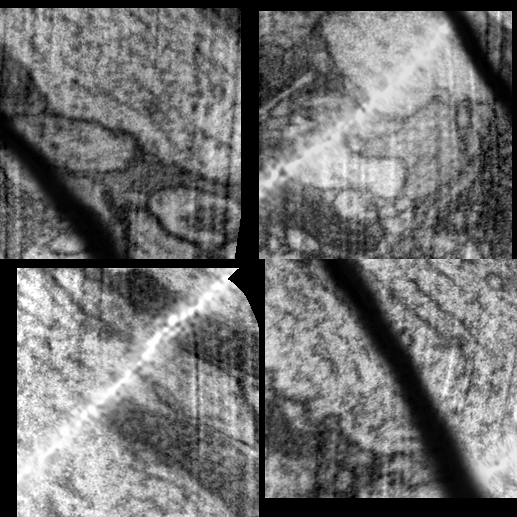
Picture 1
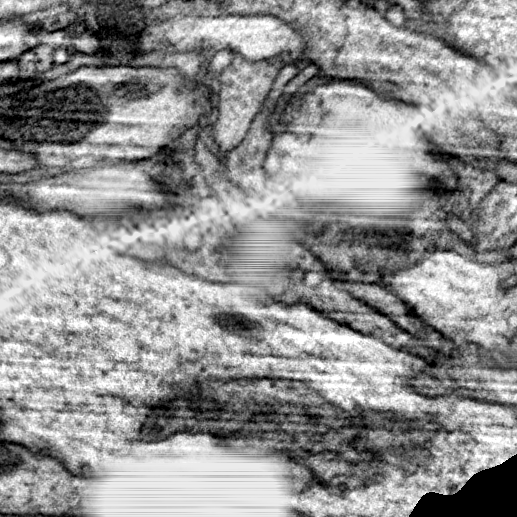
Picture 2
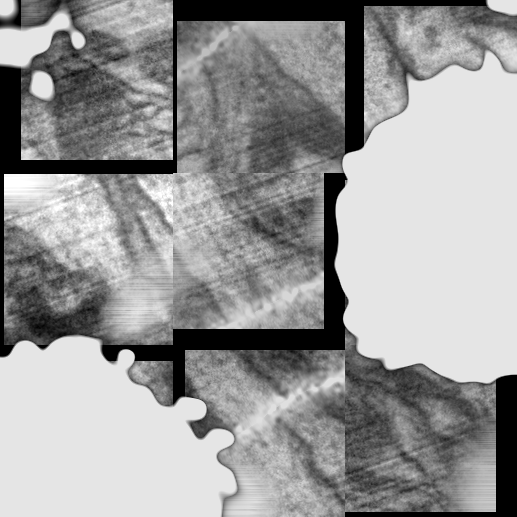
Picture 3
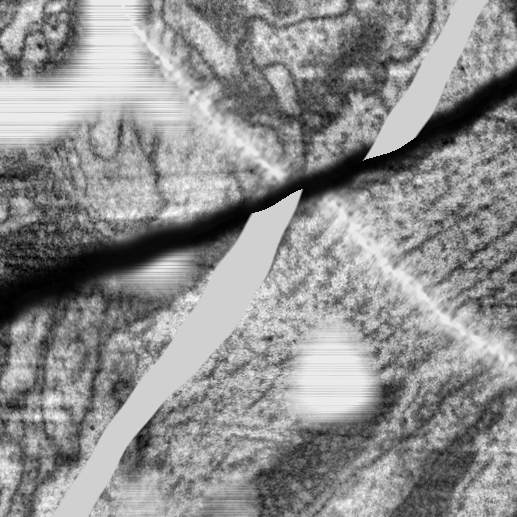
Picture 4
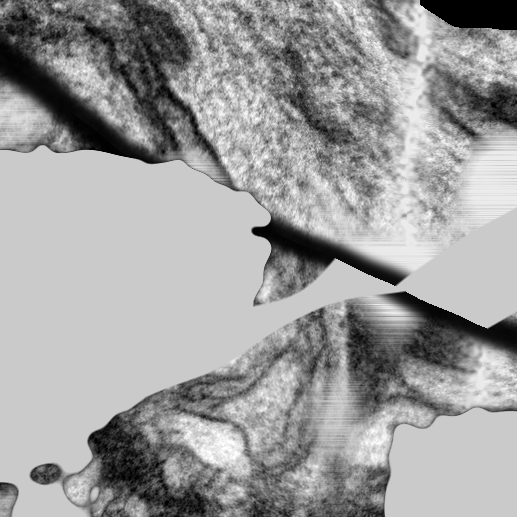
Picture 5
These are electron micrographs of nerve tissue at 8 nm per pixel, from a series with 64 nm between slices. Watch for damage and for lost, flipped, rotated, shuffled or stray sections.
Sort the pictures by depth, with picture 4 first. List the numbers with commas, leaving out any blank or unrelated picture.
4, 1, 5, 3, 2

